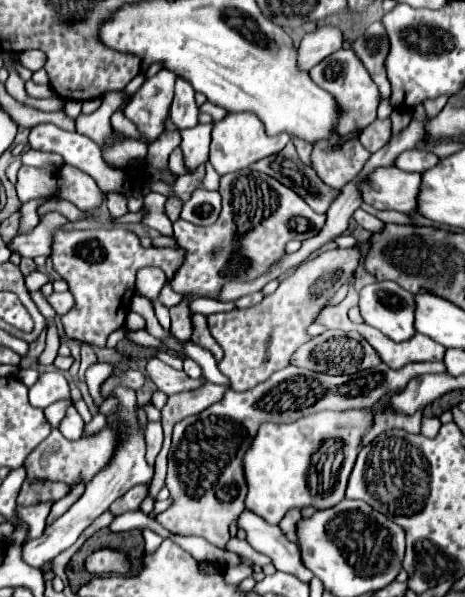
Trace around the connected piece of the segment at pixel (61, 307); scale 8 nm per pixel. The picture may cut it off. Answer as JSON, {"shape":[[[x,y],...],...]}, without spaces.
{"shape":[[[64,292],[64,294],[52,294],[50,298],[48,298],[48,302],[50,302],[50,306],[56,310],[56,314],[58,316],[64,316],[64,314],[68,314],[72,308],[74,308],[74,296],[70,294],[70,292]]]}

